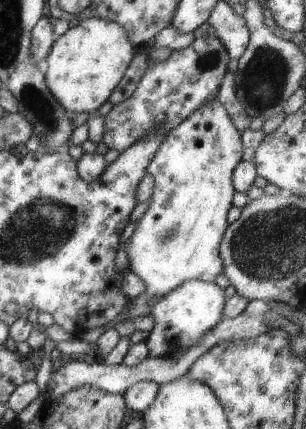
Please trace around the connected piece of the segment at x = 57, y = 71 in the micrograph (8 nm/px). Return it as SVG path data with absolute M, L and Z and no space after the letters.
M102 18L81 20L76 27L69 28L62 36L55 39L49 55L46 57L46 62L48 62L48 71L45 74L47 86L57 98L57 102L60 102L72 114L77 112L95 114L100 106L110 98L110 94L114 92L114 88L122 80L124 72L136 52L137 48L128 40L126 30L120 24L116 24L114 20Z

